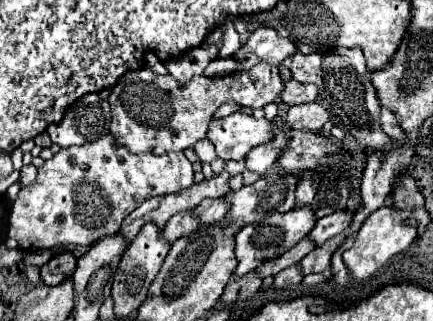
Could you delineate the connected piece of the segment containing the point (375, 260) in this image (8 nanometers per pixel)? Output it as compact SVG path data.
M378 208L374 210L360 226L360 230L356 232L356 244L346 250L344 256L344 264L348 266L348 270L352 272L352 276L356 280L366 280L370 278L378 268L382 268L394 254L402 252L404 248L408 248L414 238L416 238L416 226L406 224L408 218L412 216L410 210L394 210L394 208Z

